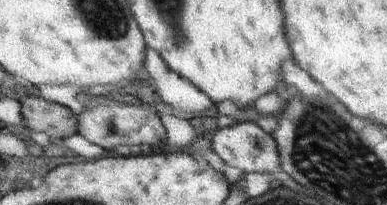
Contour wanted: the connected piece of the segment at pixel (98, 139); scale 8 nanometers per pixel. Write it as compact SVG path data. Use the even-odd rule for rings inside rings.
M106 102L95 107L87 107L83 114L77 116L77 133L93 144L107 150L145 150L147 144L155 146L165 142L166 132L157 112L151 112L147 104L127 104Z

